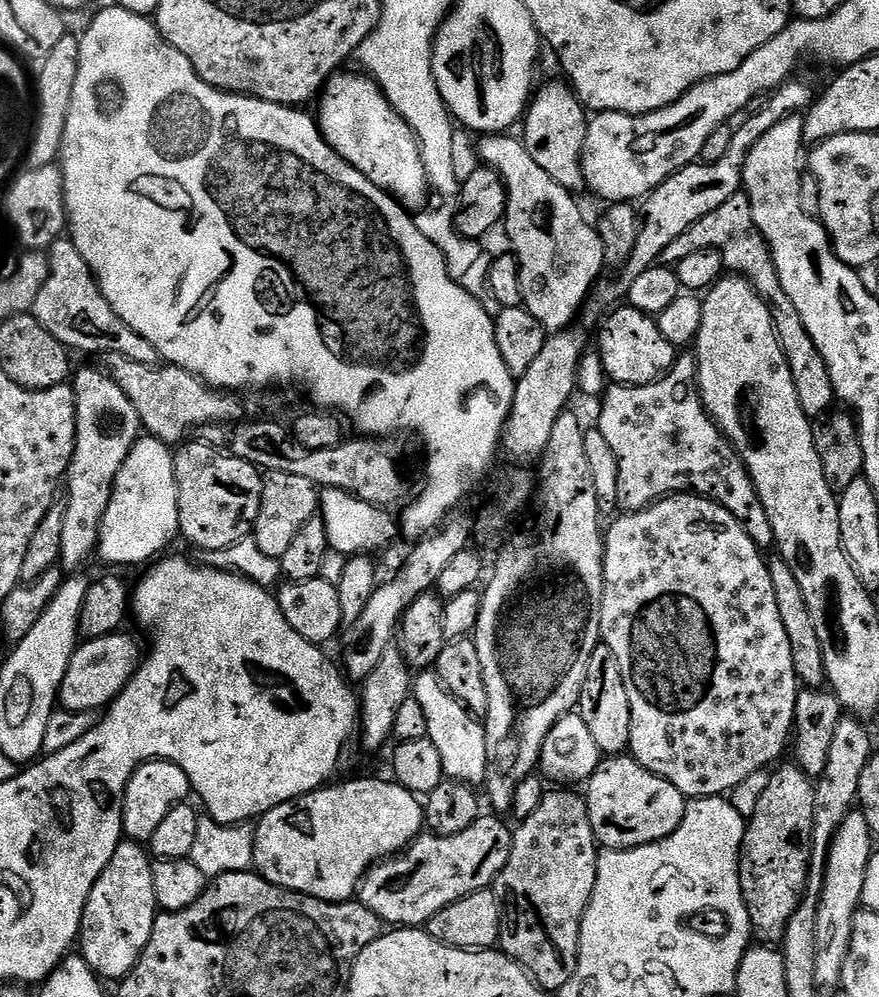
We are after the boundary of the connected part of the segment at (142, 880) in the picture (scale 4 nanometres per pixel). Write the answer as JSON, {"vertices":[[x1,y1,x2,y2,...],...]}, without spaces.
{"vertices":[[121,839,114,850,114,858,110,858,106,870,102,870,98,882,94,882,90,890,80,923,78,952,101,981,123,980,138,962,142,950,146,950,146,942,150,942,158,915,153,863,153,857,143,843]]}

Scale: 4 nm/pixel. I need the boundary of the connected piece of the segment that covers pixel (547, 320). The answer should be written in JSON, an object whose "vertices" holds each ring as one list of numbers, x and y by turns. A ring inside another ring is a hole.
{"vertices":[[512,134,485,135,481,139,484,141,480,144,480,156,484,159,483,163,496,173,508,192,502,228,503,231,508,231,508,240,513,248,511,251,520,265,520,298,523,307,534,314,545,332,562,332,573,327,575,320,572,319,581,315,589,292,596,281,601,279,603,272,600,271,605,271,602,238,591,223,588,225,588,220,576,201,577,197,558,186,558,182,554,182,554,178,550,178,550,174,546,174,546,170,542,170,542,166,534,162,534,158,530,158,523,142,508,135]]}

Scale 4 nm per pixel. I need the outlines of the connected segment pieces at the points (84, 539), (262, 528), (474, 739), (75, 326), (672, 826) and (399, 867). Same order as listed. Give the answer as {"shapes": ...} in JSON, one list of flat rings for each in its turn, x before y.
{"shapes":[[[96,366,79,372,80,369,71,381,76,395,76,449,66,477,68,500,64,504,60,547,60,564,68,570,79,569,76,567,86,563,88,555,97,551,102,518,106,514,106,506,110,506,118,470,122,470,126,454,130,454,142,435,138,410,134,410,122,386]],[[269,472,264,476,262,502,258,506,258,518,250,535,257,540,258,548,269,558,281,561,286,550,304,525,318,516,320,492,310,478,298,478,298,474]],[[424,670,415,677,412,695,421,704,428,723,428,740,434,742,442,757,442,770,449,780,463,784,480,786,488,778,488,755,486,754,486,734,484,725,471,716,447,690,435,671]],[[57,238,52,241,46,252,48,258,48,277,38,290,38,298,34,302,32,312,70,350,76,348,80,352,96,352,103,354,113,352,114,354,126,354,126,358,134,358,134,362,142,362,153,366,161,363,160,355,156,348,146,342,110,306,110,302,102,294,100,284,96,276,90,270,86,258,78,254,71,239]],[[628,754,601,759,596,773,587,781,587,788,590,826,597,841,608,850,637,848,664,840,678,830,684,817,685,796]],[[482,814,462,834,421,834,403,852,373,864,360,881,359,903,388,926,420,928,450,902,491,889,510,858,513,834,499,815,491,815]]]}

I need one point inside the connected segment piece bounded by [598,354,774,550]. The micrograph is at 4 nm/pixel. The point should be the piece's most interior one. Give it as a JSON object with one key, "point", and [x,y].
{"point":[666,444]}

